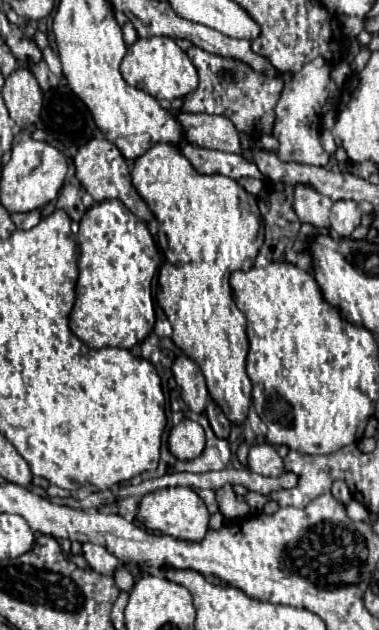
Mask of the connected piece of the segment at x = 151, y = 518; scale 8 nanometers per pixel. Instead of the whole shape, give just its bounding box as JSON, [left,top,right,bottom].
[136,486,208,540]

